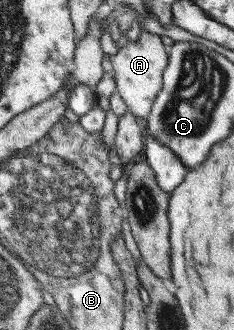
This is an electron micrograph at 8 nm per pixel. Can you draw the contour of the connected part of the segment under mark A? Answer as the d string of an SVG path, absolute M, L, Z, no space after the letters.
M140 28L135 41L124 41L118 44L116 53L108 55L115 83L115 92L120 95L126 109L140 122L146 120L158 91L161 89L161 75L168 62L166 47L160 35L151 34Z

